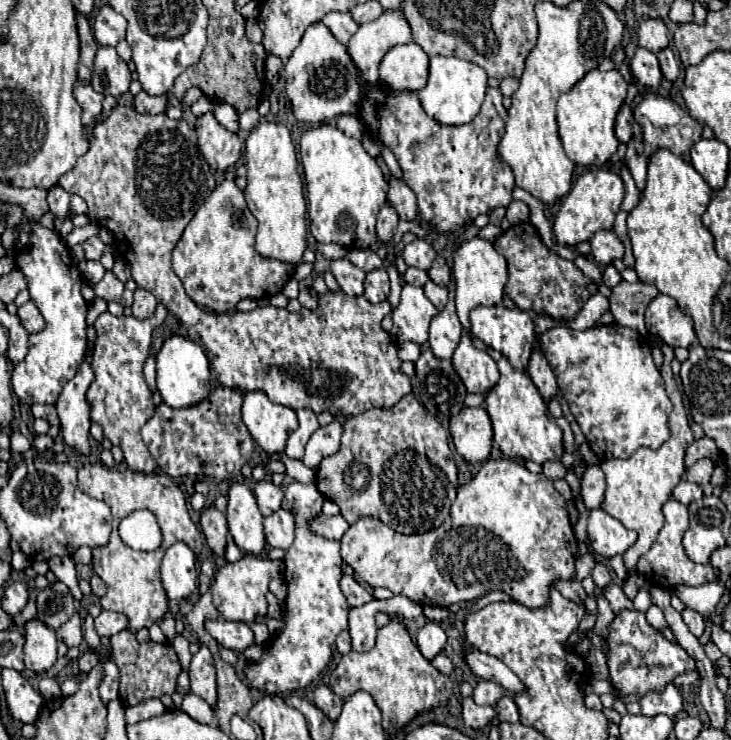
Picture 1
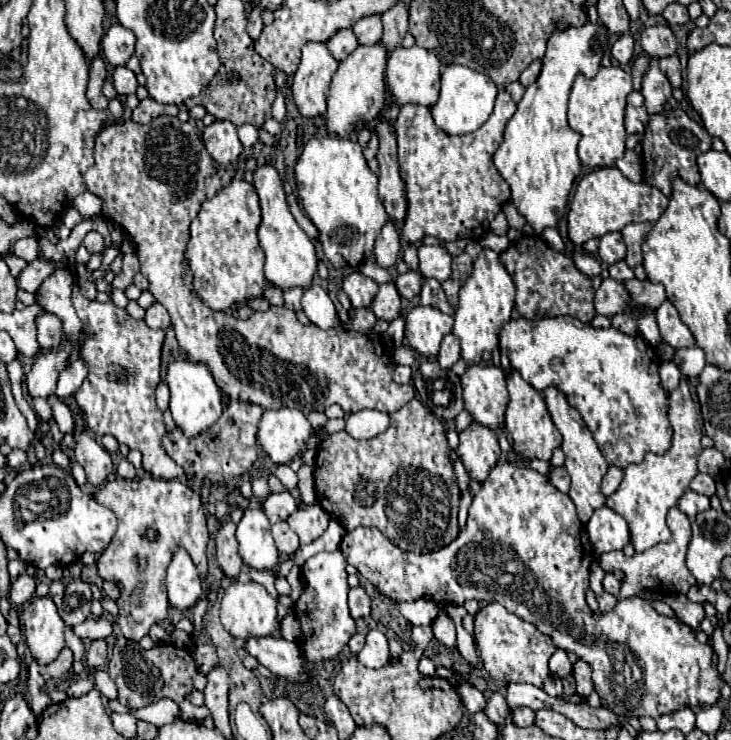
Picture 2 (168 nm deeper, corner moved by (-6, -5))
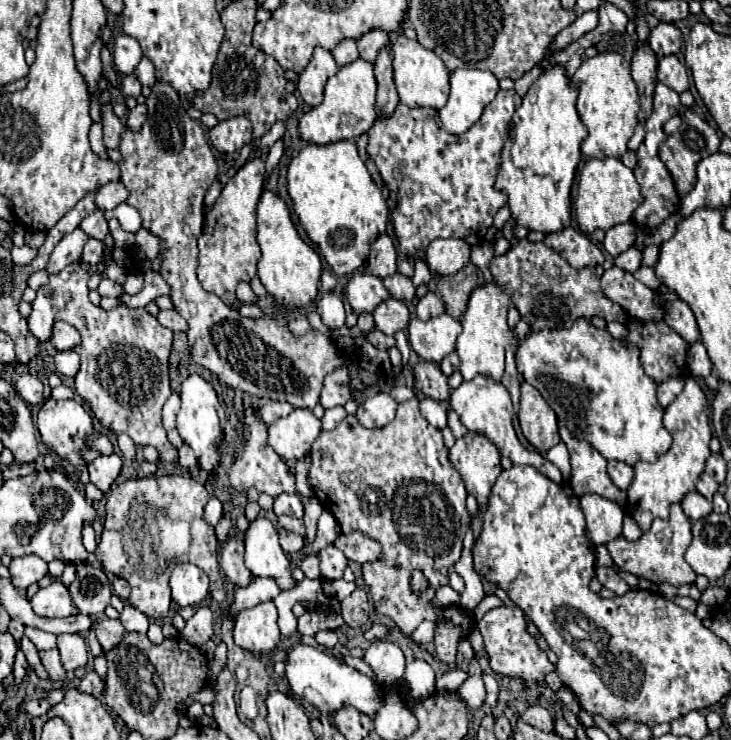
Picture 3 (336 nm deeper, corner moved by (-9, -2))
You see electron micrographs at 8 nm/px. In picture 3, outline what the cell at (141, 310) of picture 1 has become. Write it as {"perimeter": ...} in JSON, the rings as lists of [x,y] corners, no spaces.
{"perimeter":[[[160,311],[156,317],[164,327],[172,329],[172,331],[188,331],[188,323],[182,319],[182,315],[178,311]]]}

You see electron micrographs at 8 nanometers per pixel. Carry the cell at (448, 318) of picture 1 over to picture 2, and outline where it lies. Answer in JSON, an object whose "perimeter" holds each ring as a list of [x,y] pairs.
{"perimeter":[[[445,334],[443,342],[441,342],[439,356],[437,356],[441,368],[451,368],[459,358],[461,358],[461,344],[459,344],[459,338],[457,338],[455,334]]]}

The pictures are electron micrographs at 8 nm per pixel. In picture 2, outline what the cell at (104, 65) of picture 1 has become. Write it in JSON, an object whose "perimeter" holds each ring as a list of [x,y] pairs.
{"perimeter":[[[115,66],[113,74],[111,74],[111,82],[119,96],[129,96],[129,94],[135,94],[135,90],[137,90],[135,74],[127,66]]]}

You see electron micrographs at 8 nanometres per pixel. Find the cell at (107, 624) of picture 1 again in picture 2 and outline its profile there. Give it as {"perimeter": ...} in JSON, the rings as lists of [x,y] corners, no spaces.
{"perimeter":[[[87,618],[81,626],[73,628],[79,638],[89,638],[89,640],[105,640],[113,634],[113,622],[107,618]]]}

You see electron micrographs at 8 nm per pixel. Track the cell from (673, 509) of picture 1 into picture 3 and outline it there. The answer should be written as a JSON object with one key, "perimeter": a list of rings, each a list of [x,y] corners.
{"perimeter":[[[674,503],[670,511],[672,513],[668,519],[655,519],[651,528],[646,533],[642,533],[640,539],[628,541],[624,537],[618,537],[614,541],[608,541],[606,549],[620,569],[638,577],[646,577],[654,583],[670,583],[672,587],[680,587],[696,581],[694,569],[684,561],[684,553],[692,543],[692,525],[690,519],[684,515],[680,503]]]}

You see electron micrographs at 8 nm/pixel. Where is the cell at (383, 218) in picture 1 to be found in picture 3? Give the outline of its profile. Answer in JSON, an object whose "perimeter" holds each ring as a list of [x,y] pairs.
{"perimeter":[[[380,235],[368,255],[368,271],[380,279],[396,273],[396,247],[388,235]]]}

